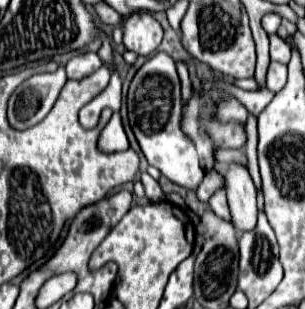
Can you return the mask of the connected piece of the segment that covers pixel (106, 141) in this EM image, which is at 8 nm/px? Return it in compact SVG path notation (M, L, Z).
M115 112L111 116L109 124L101 132L99 148L103 152L117 152L117 150L127 150L129 148L129 138L127 138L127 134L123 130L123 122L121 122L121 114L119 112Z

